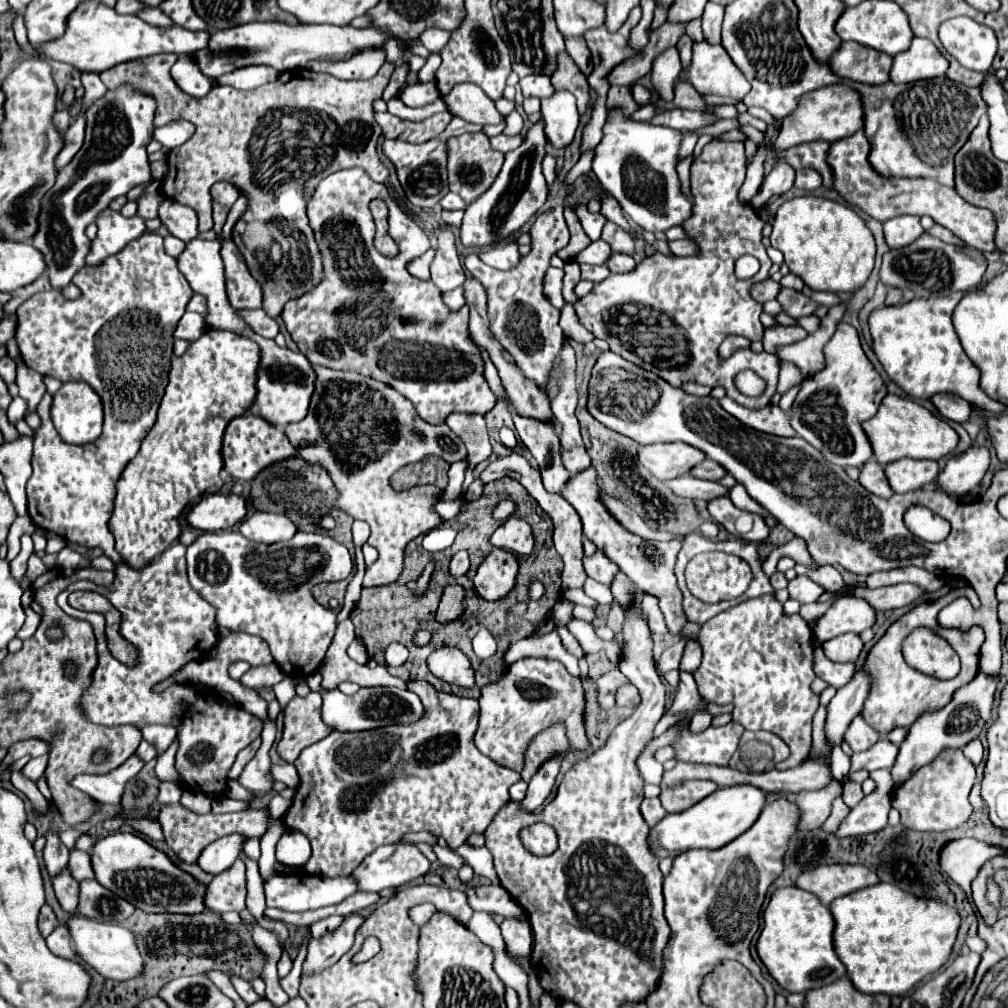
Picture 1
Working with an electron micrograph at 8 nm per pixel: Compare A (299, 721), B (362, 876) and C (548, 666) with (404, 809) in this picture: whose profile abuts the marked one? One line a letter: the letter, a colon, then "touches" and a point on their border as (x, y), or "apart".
A: touches (312, 744)
B: touches (372, 852)
C: touches (481, 751)

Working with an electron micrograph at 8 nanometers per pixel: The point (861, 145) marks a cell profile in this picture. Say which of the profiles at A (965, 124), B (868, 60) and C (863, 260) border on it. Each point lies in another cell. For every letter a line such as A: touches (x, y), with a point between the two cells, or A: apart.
A: touches (897, 177)
B: apart
C: touches (848, 204)

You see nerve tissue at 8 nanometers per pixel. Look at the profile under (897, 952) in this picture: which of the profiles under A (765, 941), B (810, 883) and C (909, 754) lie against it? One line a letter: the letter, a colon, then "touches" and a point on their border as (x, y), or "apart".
A: touches (832, 941)
B: touches (852, 892)
C: apart

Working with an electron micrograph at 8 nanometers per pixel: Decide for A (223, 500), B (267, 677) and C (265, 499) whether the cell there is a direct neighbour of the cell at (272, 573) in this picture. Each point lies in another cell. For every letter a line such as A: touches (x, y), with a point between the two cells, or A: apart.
A: touches (219, 530)
B: touches (280, 668)
C: touches (310, 530)

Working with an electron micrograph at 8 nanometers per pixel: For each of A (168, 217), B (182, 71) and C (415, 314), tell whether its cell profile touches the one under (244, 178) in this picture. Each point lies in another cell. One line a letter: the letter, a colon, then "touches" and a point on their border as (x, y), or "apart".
A: touches (197, 216)
B: touches (181, 89)
C: touches (314, 232)

